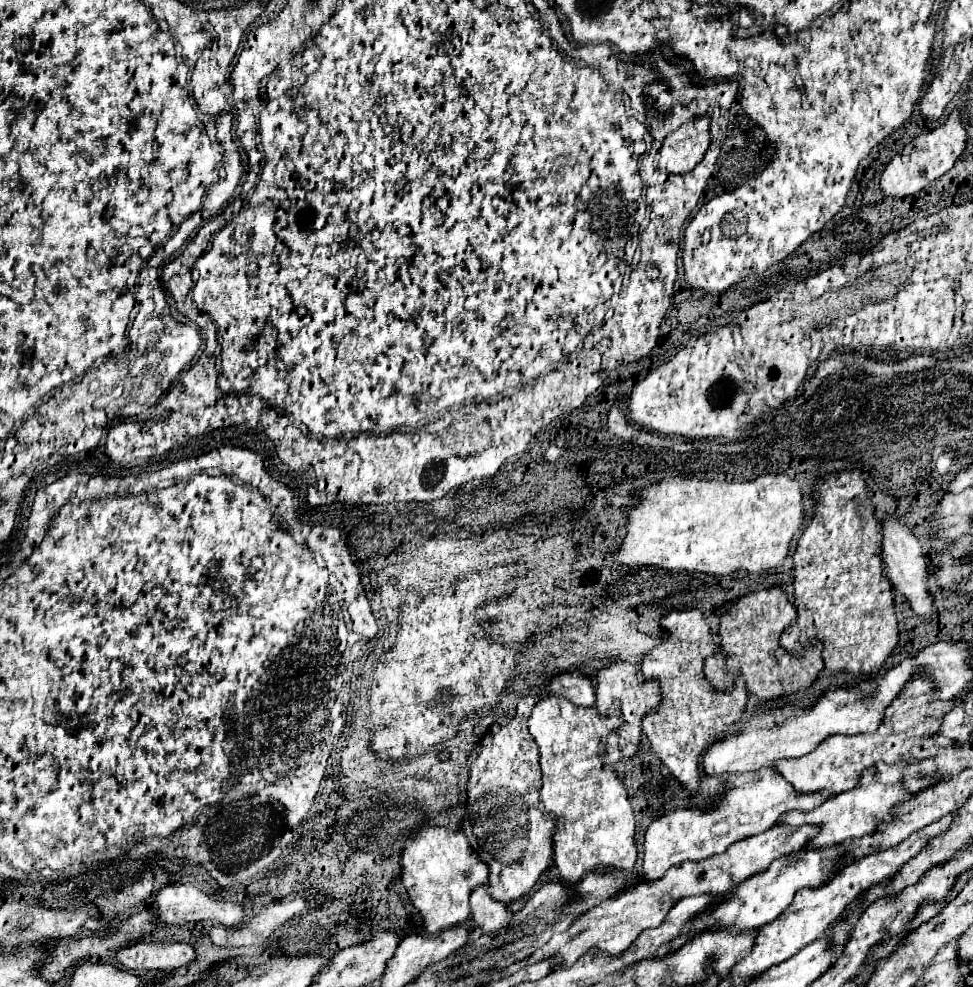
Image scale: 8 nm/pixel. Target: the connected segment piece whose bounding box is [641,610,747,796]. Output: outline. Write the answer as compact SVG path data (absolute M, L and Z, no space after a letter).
M673 610L659 620L661 632L667 632L659 646L655 646L641 662L645 678L657 678L661 684L661 702L645 716L643 732L649 738L651 750L661 756L671 776L691 794L699 794L699 758L709 742L735 730L741 724L747 688L743 678L735 680L731 692L715 690L703 674L703 662L711 654L711 630L701 610Z

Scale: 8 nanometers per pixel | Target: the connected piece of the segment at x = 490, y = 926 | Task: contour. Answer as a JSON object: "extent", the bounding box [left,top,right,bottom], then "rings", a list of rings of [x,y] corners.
{"extent":[471,884,507,934],"rings":[[[479,884],[471,892],[471,918],[485,934],[501,928],[507,918],[505,904],[489,896],[487,884]]]}

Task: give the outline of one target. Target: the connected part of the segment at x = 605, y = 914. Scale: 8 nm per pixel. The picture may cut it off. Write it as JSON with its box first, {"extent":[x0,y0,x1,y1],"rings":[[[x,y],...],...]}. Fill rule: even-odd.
{"extent":[519,826,815,968],"rings":[[[773,826],[771,830],[765,830],[763,834],[751,836],[747,840],[739,840],[729,846],[727,852],[699,860],[699,862],[685,862],[679,868],[667,870],[667,874],[651,884],[641,884],[619,898],[603,900],[601,906],[593,908],[591,912],[583,914],[569,930],[561,934],[553,934],[553,938],[539,948],[533,956],[519,962],[519,968],[527,964],[541,962],[545,958],[551,958],[555,954],[563,956],[563,964],[559,968],[567,968],[569,964],[575,964],[589,948],[599,948],[605,954],[621,954],[621,950],[627,950],[627,946],[633,944],[633,940],[645,930],[655,928],[665,920],[665,914],[673,908],[673,904],[685,896],[701,896],[701,894],[723,894],[723,890],[729,890],[735,886],[735,882],[743,882],[743,878],[749,878],[749,874],[755,874],[755,870],[763,870],[767,862],[773,862],[775,858],[781,858],[783,854],[791,854],[795,850],[803,850],[807,844],[807,838],[815,834],[815,826]]]}

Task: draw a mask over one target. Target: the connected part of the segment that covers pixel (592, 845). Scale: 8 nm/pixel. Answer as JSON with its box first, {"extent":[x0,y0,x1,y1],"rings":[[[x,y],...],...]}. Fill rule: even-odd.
{"extent":[529,696,637,884],"rings":[[[549,696],[541,698],[533,714],[529,718],[529,732],[539,744],[541,752],[541,770],[543,770],[543,788],[541,788],[541,802],[547,810],[553,810],[557,816],[557,828],[553,834],[553,858],[559,868],[561,878],[567,884],[577,884],[597,866],[603,866],[611,872],[633,872],[637,860],[635,848],[635,818],[633,808],[629,804],[629,796],[625,790],[623,780],[611,768],[605,768],[603,756],[607,746],[607,736],[611,734],[607,716],[599,714],[595,706],[581,708],[571,704],[563,696]]]}

